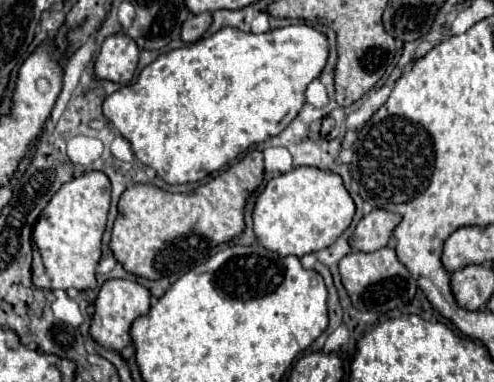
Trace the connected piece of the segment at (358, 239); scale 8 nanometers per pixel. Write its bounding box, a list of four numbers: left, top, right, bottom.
[348,209,400,253]

